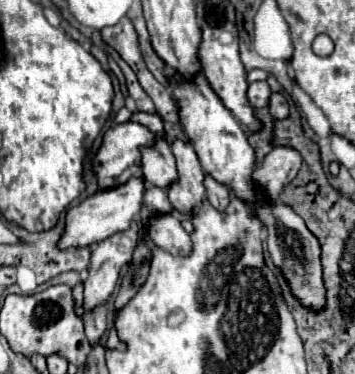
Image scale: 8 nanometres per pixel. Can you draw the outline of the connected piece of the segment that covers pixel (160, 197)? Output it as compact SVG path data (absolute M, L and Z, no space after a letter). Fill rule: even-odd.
M147 186L143 208L141 208L141 222L145 224L153 212L171 212L171 210L173 206L167 198L167 190L161 190L159 186Z

